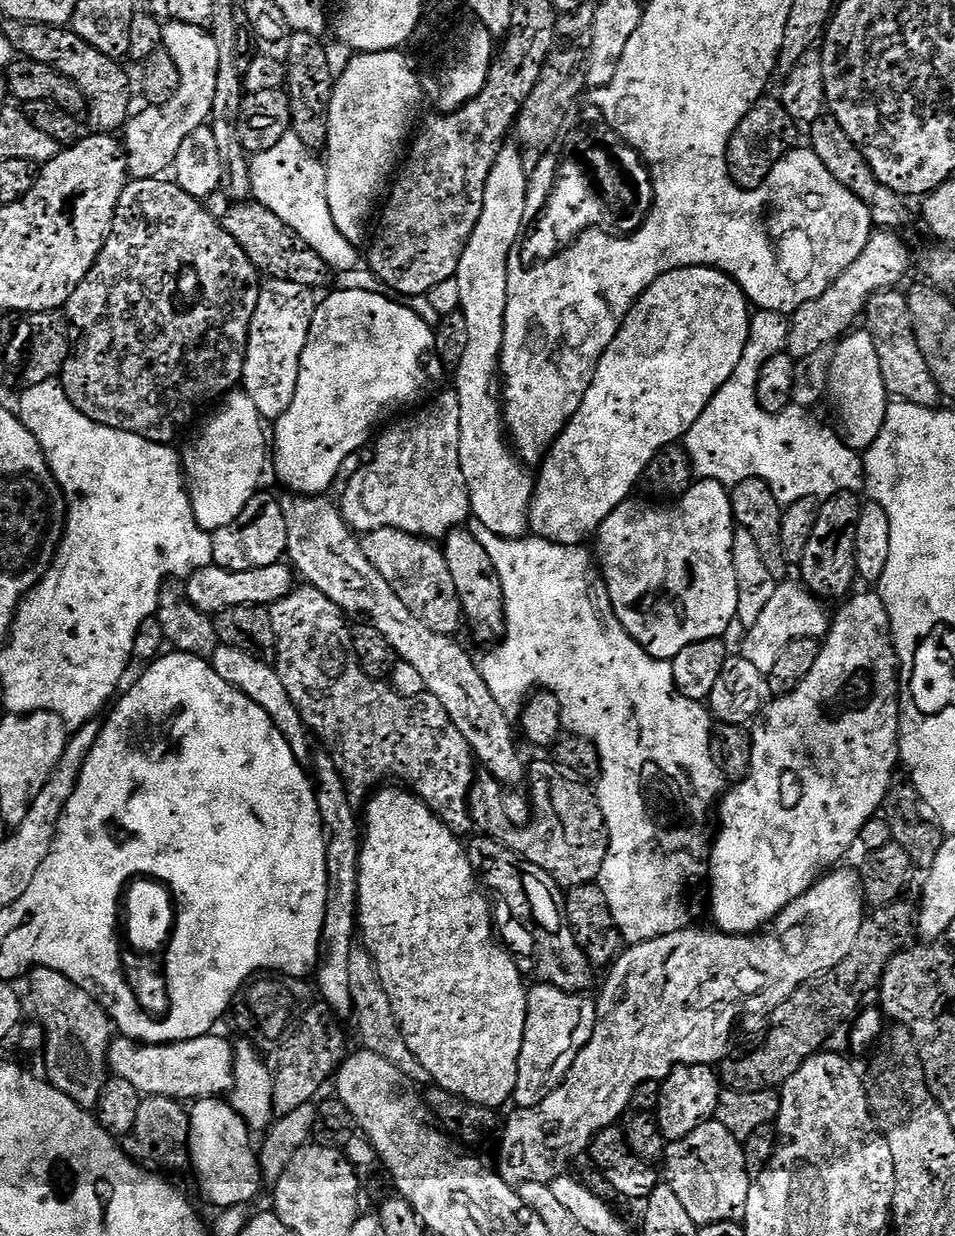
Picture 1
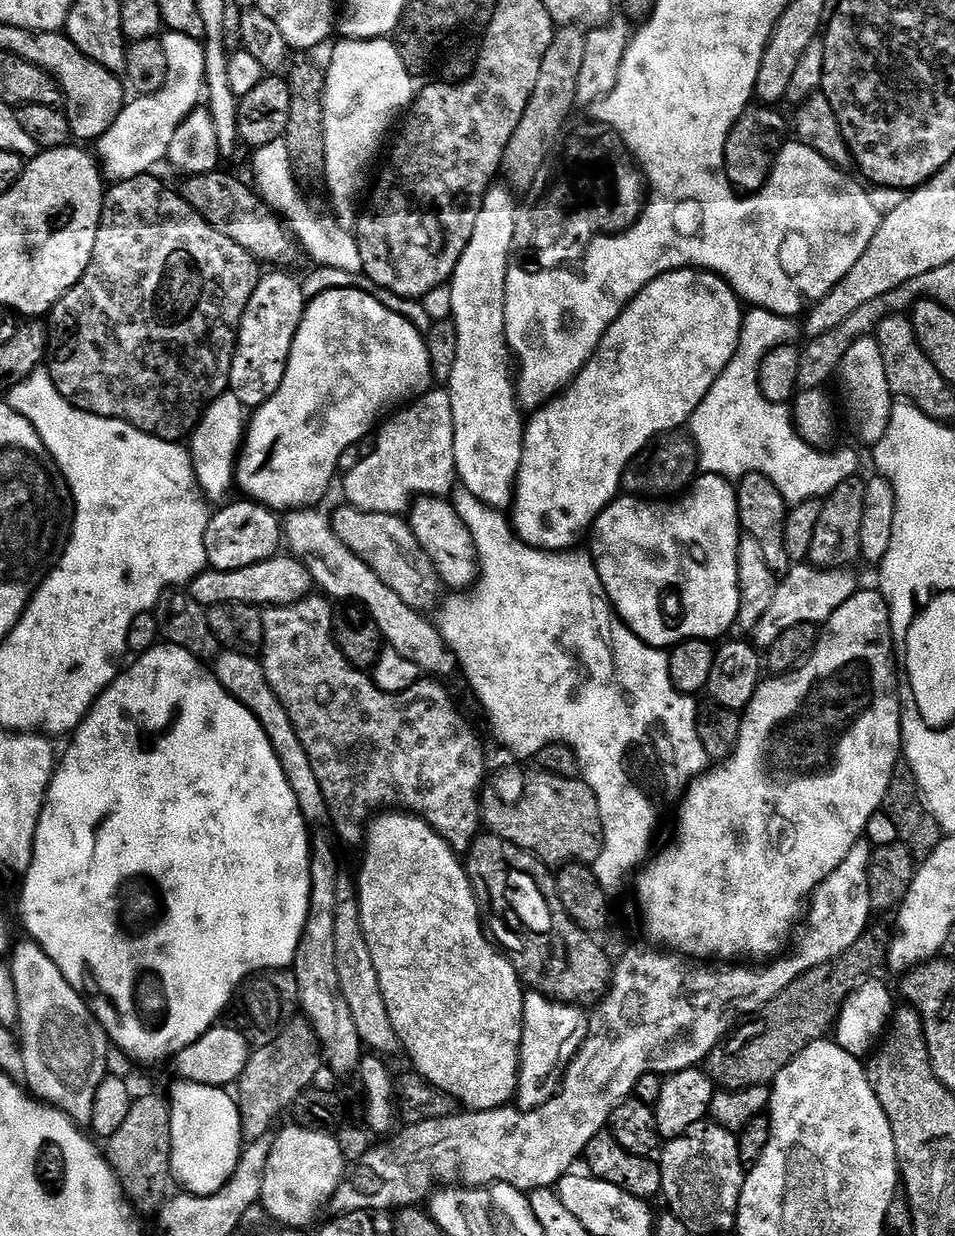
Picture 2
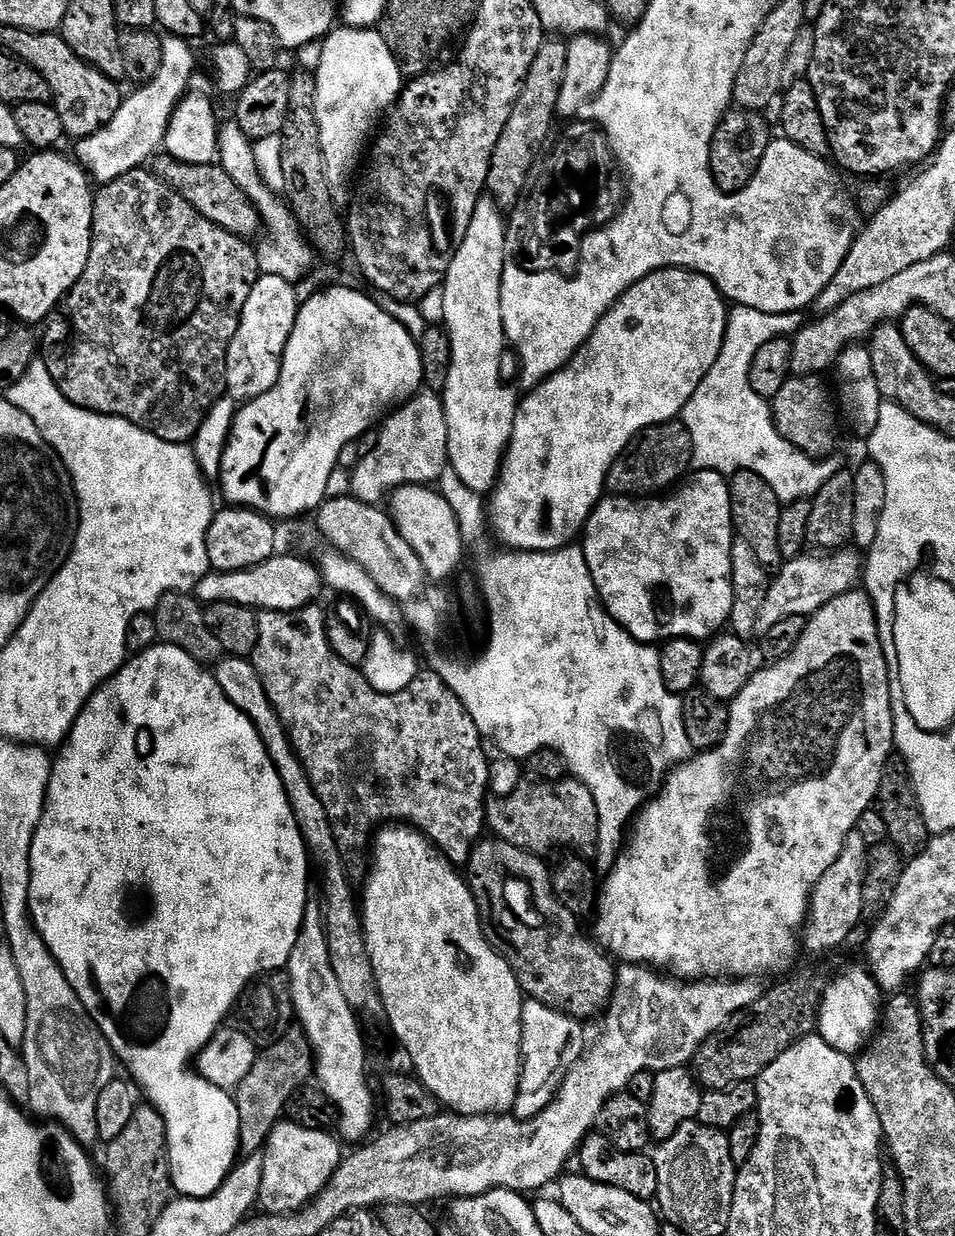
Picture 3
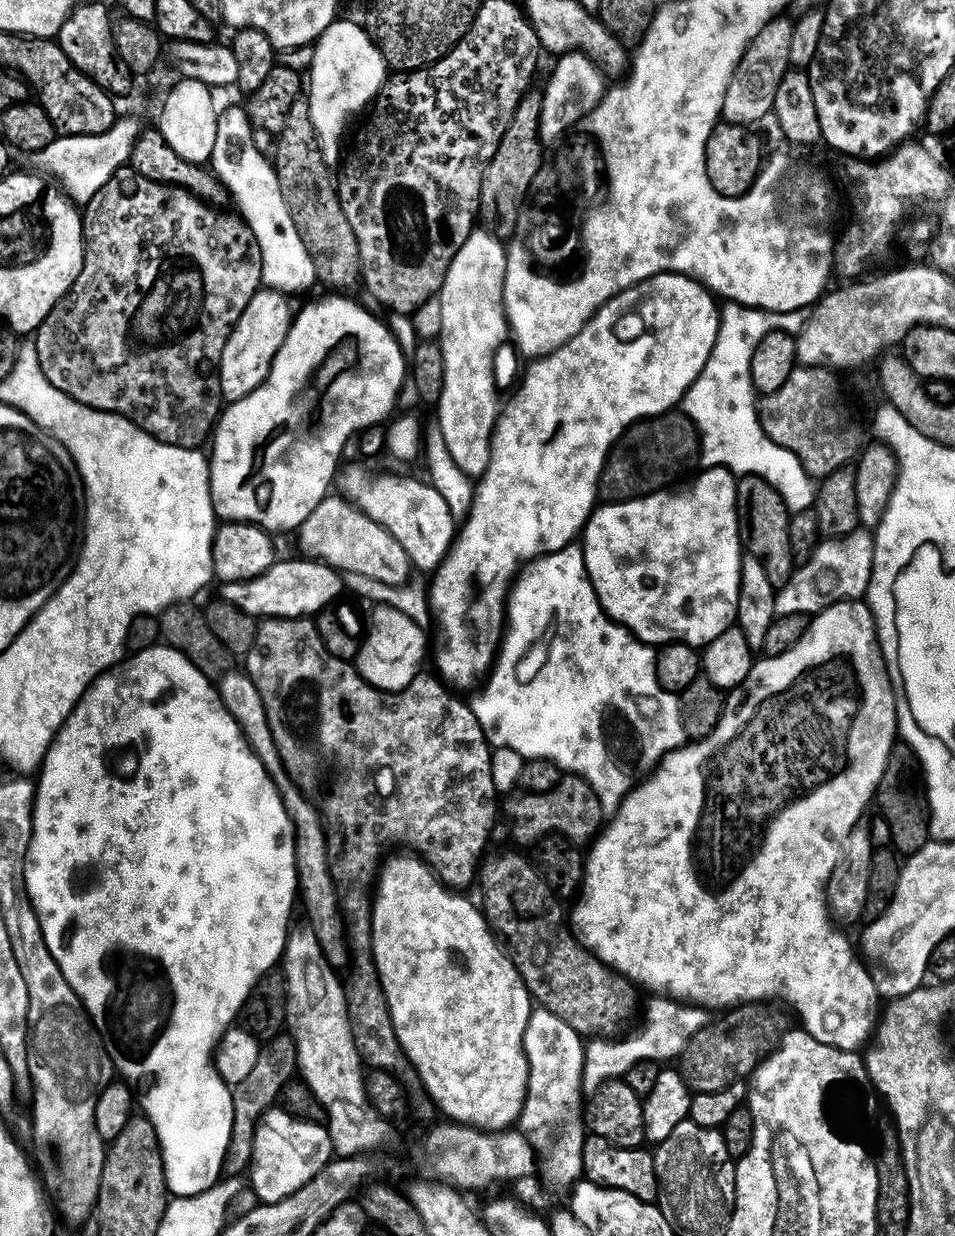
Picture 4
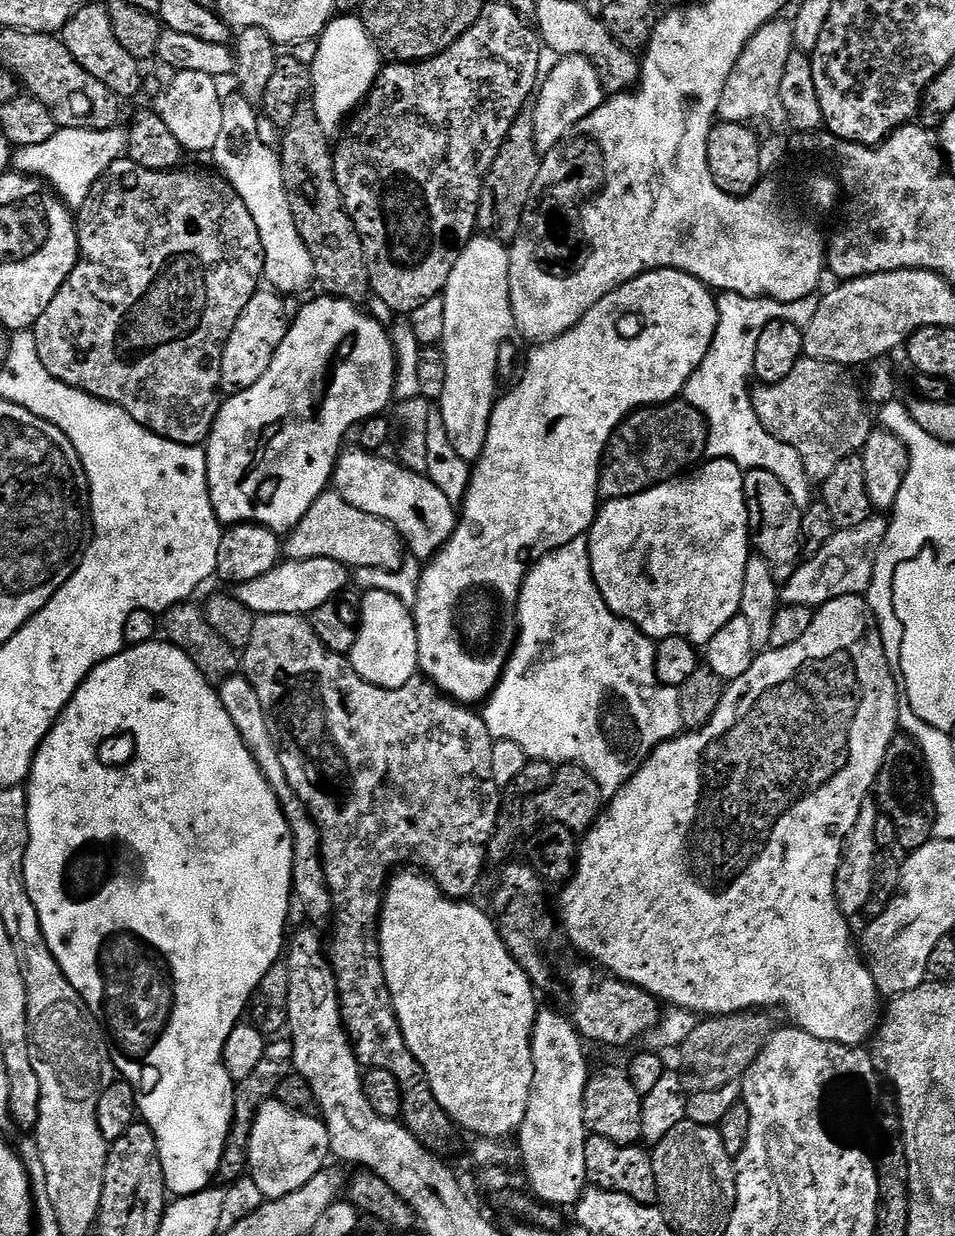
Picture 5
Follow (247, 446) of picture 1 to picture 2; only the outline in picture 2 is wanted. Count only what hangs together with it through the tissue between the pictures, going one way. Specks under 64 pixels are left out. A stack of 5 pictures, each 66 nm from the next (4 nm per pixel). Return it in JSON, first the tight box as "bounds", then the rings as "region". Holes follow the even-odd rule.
{"bounds":[190,390,246,502],"region":[[[231,390],[223,392],[217,400],[208,405],[199,424],[196,425],[190,436],[190,441],[192,440],[192,444],[190,443],[192,469],[201,493],[209,501],[220,500],[219,502],[224,502],[229,499],[228,491],[234,488],[236,465],[245,439],[246,409],[244,403]]]}

